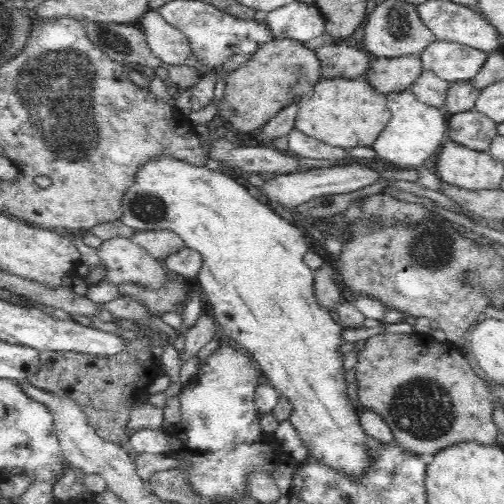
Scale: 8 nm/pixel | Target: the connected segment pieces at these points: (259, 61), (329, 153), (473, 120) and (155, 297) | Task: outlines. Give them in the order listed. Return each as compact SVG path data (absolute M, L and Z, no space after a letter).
M274 38L262 44L252 58L224 78L224 96L218 115L240 132L254 133L278 114L288 103L309 97L314 86L322 80L321 63L316 51L294 39Z
M292 128L287 137L289 150L295 152L297 156L328 160L328 162L349 156L342 147L326 144L313 136L306 136L297 128Z
M475 109L459 112L449 120L446 139L476 151L488 151L491 140L498 135L497 126L498 123Z
M177 277L166 287L154 291L140 285L123 283L119 286L119 296L128 296L144 304L152 316L162 316L163 313L184 311L184 303L188 296L185 279Z

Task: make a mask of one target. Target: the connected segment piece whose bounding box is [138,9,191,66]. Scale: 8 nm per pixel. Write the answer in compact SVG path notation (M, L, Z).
M149 9L144 13L138 24L146 35L152 53L164 64L184 65L191 57L190 41L186 34L168 24L155 9Z

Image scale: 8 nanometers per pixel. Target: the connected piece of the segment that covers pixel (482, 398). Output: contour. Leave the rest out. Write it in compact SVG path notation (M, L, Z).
M413 331L411 334L379 334L372 336L368 340L364 340L363 350L357 354L358 361L351 373L351 379L358 381L358 400L360 400L361 409L371 411L382 416L386 424L393 432L394 442L404 447L406 451L416 453L422 456L434 456L444 448L454 446L466 441L474 441L478 444L492 445L496 442L496 437L500 433L496 423L493 422L493 412L498 399L491 393L490 389L484 385L482 379L472 370L472 366L468 363L468 359L460 352L460 348L454 344L447 342L438 342L430 333L424 335Z

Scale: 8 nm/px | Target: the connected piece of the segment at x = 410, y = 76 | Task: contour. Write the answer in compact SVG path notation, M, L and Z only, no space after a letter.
M414 55L373 58L365 77L376 92L389 95L409 90L422 74L421 58Z

